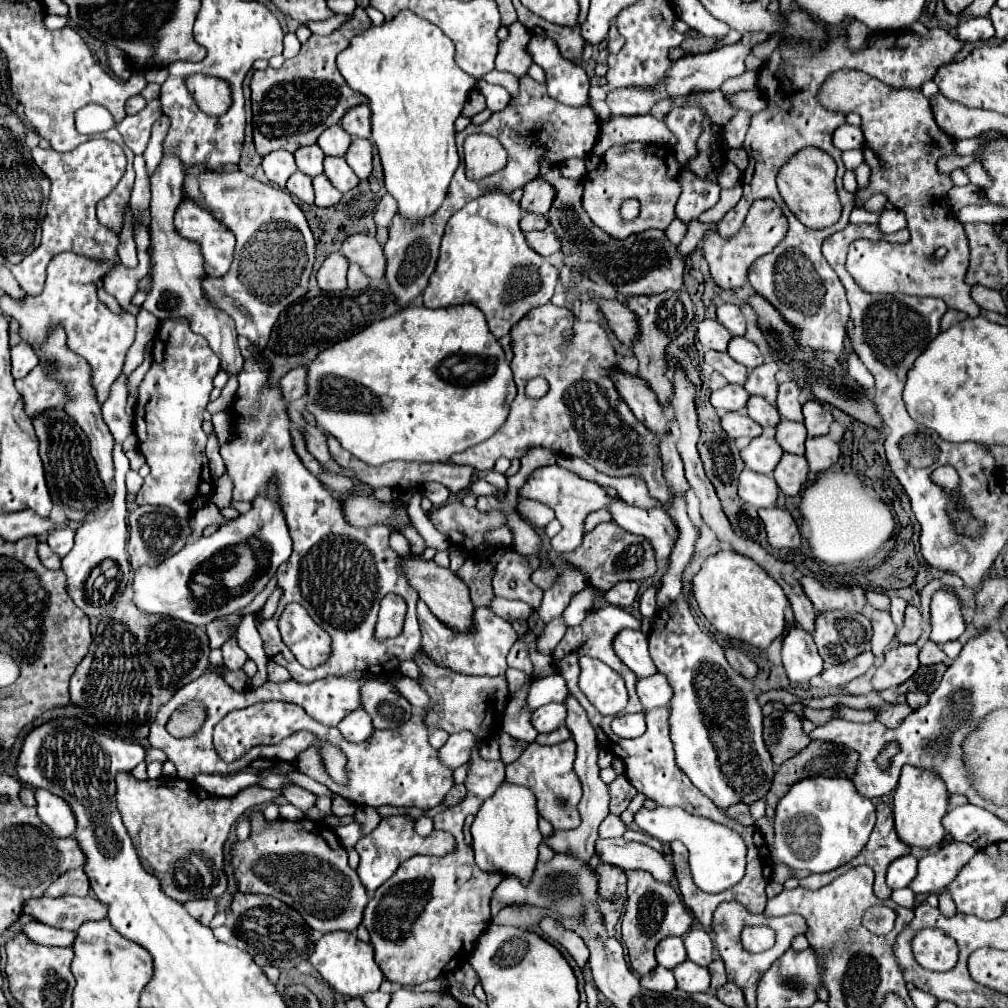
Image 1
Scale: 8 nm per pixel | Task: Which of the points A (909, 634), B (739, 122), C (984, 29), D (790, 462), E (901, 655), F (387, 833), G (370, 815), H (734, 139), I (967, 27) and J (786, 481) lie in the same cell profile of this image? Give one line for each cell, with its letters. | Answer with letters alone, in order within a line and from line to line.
A
B H
C I
D J
E
F
G

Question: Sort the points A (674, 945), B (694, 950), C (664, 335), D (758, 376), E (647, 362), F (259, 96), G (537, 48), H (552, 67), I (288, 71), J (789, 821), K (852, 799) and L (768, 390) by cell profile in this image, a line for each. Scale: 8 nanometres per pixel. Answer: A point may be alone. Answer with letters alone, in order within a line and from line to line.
A
B
C E
D L
F I
G H
J K

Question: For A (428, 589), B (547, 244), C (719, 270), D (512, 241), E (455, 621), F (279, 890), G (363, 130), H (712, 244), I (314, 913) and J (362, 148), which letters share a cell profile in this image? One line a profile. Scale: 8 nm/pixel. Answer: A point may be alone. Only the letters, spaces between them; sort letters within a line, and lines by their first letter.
A E
B
C H
D
F I
G
J

